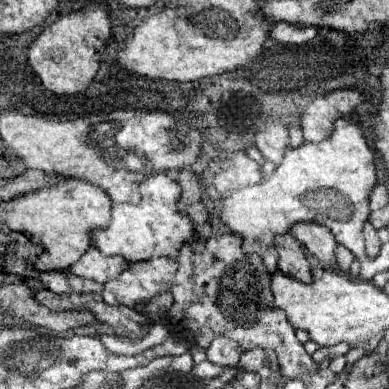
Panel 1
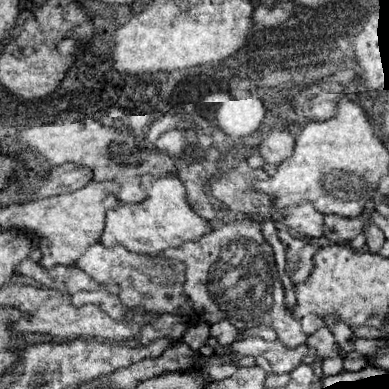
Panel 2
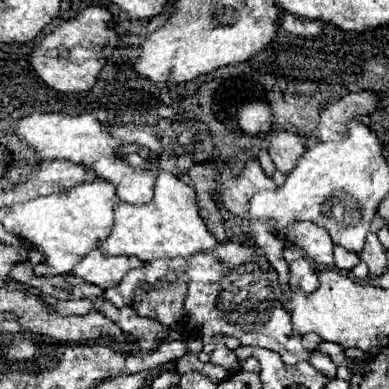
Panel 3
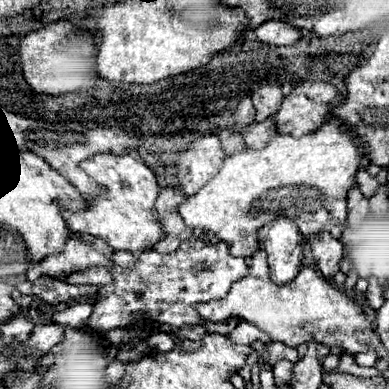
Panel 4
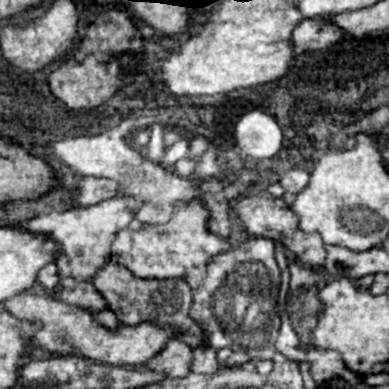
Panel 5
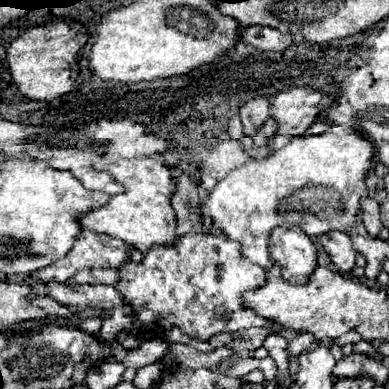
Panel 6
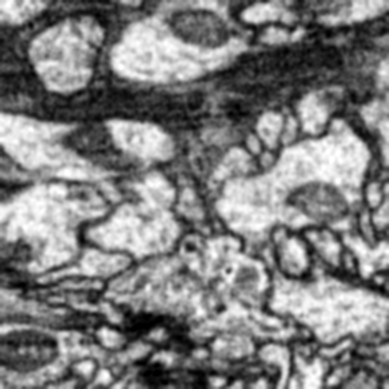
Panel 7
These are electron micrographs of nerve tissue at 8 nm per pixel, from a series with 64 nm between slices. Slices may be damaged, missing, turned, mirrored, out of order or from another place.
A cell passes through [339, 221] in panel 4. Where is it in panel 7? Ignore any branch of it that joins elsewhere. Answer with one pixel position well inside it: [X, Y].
[329, 174]

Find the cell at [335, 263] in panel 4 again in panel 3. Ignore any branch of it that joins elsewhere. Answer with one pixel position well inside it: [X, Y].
[319, 245]

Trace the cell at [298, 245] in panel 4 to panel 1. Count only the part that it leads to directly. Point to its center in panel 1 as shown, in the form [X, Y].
[292, 260]

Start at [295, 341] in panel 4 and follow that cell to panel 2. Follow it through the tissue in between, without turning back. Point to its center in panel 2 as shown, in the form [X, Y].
[359, 289]

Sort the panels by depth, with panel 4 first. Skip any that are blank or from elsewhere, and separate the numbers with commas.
4, 6, 7, 1, 3, 2, 5

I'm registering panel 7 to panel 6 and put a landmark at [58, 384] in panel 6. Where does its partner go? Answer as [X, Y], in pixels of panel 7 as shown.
[42, 372]

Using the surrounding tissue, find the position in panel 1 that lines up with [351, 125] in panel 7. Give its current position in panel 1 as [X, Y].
[349, 129]

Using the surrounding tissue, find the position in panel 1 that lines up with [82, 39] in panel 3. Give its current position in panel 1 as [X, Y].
[86, 34]

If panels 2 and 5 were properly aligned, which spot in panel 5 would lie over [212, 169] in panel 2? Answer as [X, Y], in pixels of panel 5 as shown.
[231, 188]

